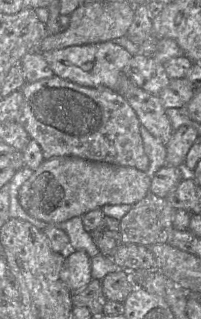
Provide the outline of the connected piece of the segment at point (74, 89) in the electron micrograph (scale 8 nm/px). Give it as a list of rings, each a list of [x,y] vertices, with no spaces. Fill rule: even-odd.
[[[57,75],[26,83],[21,91],[23,101],[17,123],[40,145],[45,160],[79,157],[147,172],[149,158],[143,147],[141,124],[118,92],[104,86],[81,86]]]

